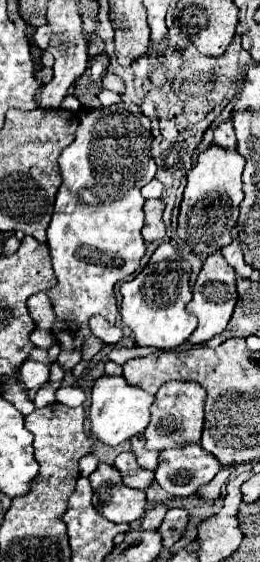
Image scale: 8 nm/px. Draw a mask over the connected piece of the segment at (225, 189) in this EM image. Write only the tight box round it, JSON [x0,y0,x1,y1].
[176,144,244,262]

